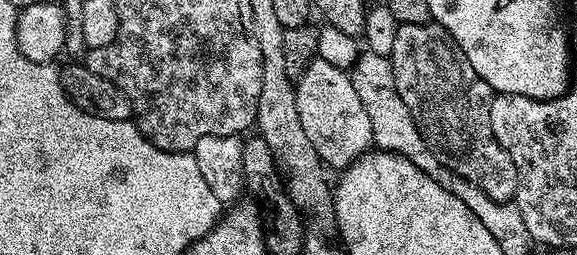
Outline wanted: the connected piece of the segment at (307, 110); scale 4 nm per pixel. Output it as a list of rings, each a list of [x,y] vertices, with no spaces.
[[[316,58],[298,76],[295,93],[301,126],[305,129],[309,142],[313,142],[313,150],[317,150],[328,169],[348,168],[372,147],[369,114],[365,114],[365,106],[361,106],[361,98],[357,98],[357,90],[344,69]]]

